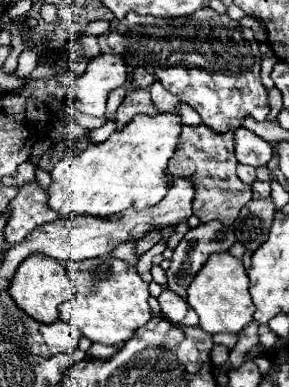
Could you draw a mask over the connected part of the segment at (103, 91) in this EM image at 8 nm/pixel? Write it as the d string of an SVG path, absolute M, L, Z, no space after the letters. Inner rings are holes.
M102 53L90 59L86 71L74 83L74 107L82 113L102 117L108 95L126 83L126 63L120 55Z

